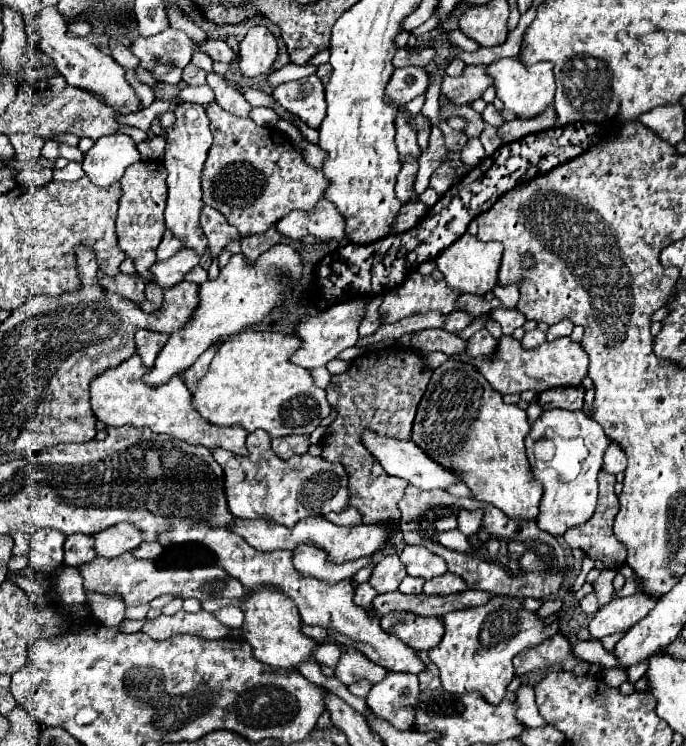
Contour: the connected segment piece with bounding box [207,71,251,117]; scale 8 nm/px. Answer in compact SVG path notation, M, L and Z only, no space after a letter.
M215 71L207 73L207 85L213 89L215 101L217 101L223 109L227 109L229 113L239 115L239 117L249 117L251 105L245 101L245 97L243 97L237 89L233 89L233 87L229 87L229 85L225 83L225 77L223 77L223 75L219 75L219 73L215 73Z

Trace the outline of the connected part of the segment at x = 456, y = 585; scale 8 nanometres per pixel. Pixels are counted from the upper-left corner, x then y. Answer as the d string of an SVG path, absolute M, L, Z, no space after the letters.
M445 573L445 575L429 579L425 583L423 585L423 595L427 595L427 597L431 597L431 595L451 595L451 593L461 593L465 589L467 589L465 581L461 581L453 573Z

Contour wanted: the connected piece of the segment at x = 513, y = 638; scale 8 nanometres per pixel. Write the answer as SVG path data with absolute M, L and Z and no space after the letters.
M503 595L491 597L481 607L447 613L441 619L445 621L445 635L441 643L429 651L429 659L439 669L441 685L449 693L479 691L491 705L497 705L503 699L505 687L515 677L511 659L559 631L559 619L545 623L535 611L523 607L523 599Z

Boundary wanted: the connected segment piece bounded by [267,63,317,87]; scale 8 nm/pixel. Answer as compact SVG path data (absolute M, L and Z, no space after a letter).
M289 63L289 65L285 65L283 69L273 71L267 79L269 79L269 83L271 83L273 87L277 87L277 85L281 85L281 83L295 81L295 79L303 79L303 77L307 77L307 75L313 75L315 69L317 69L317 67L313 67L313 65L297 67L297 65L293 65L293 63Z

